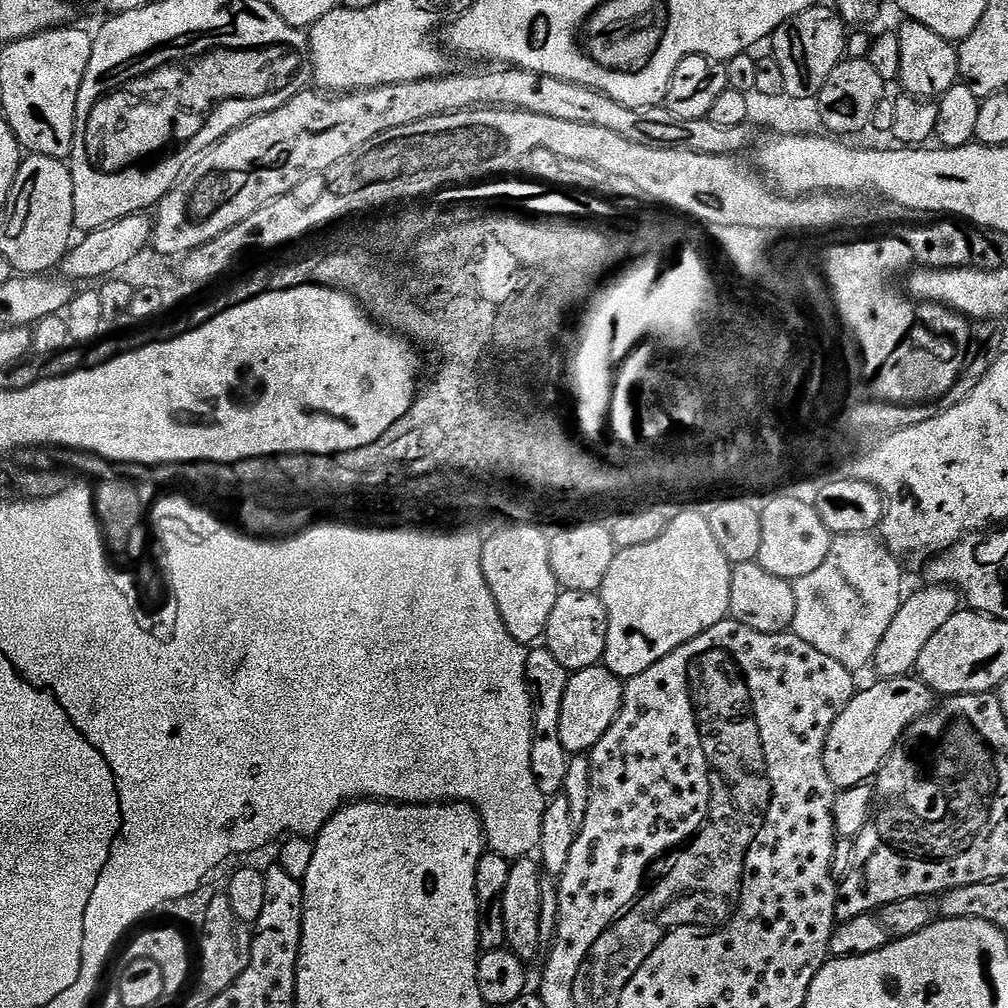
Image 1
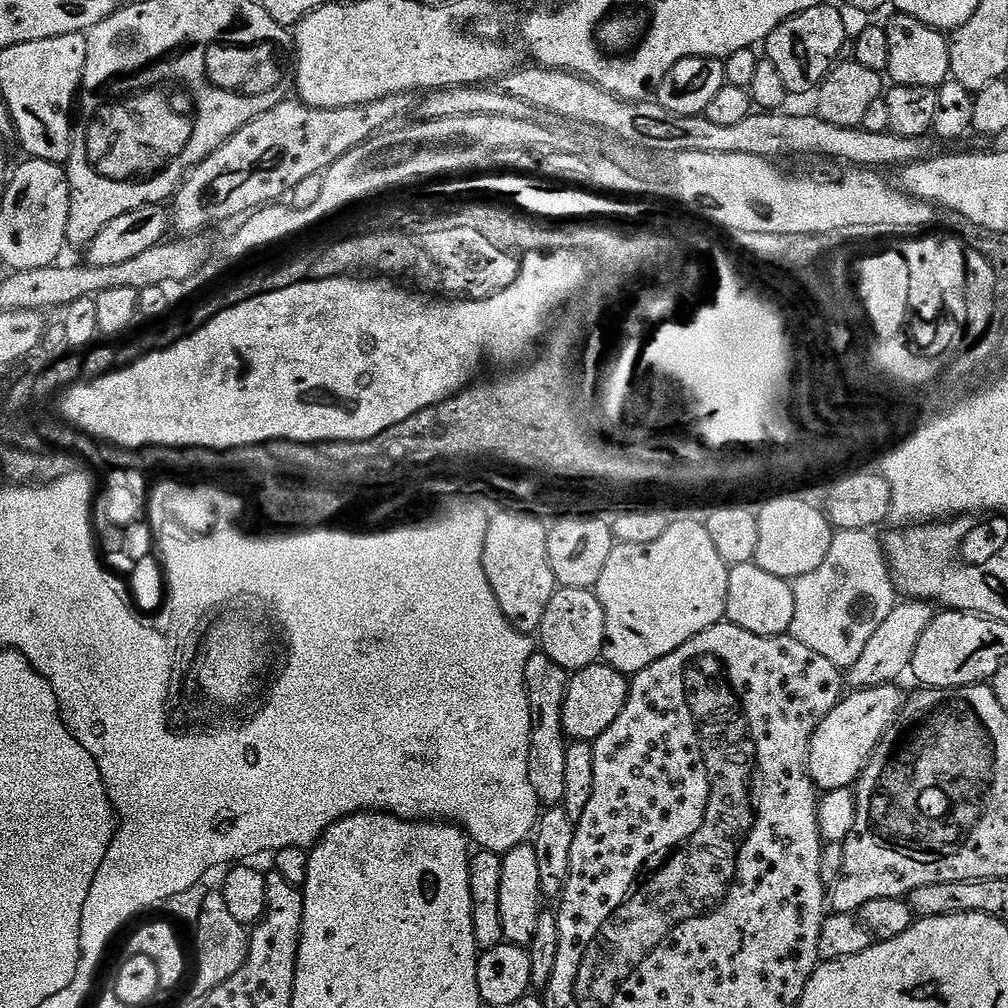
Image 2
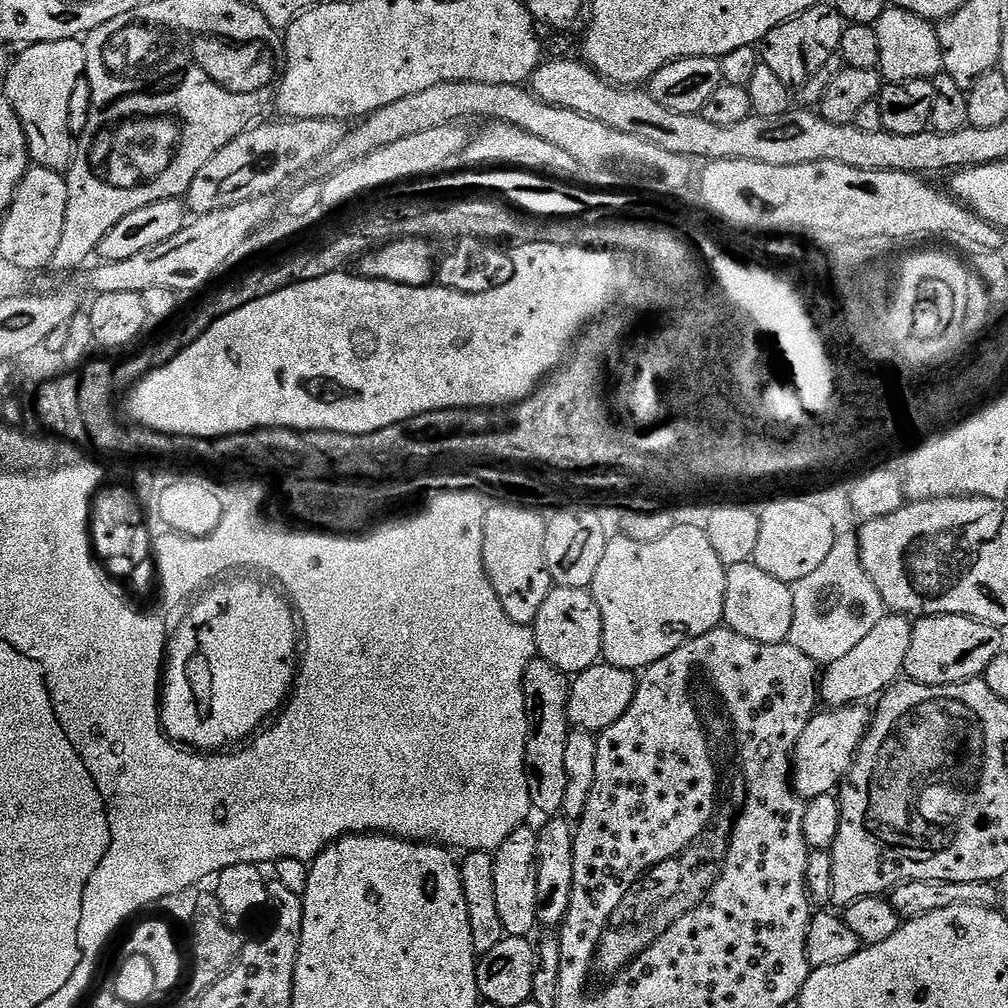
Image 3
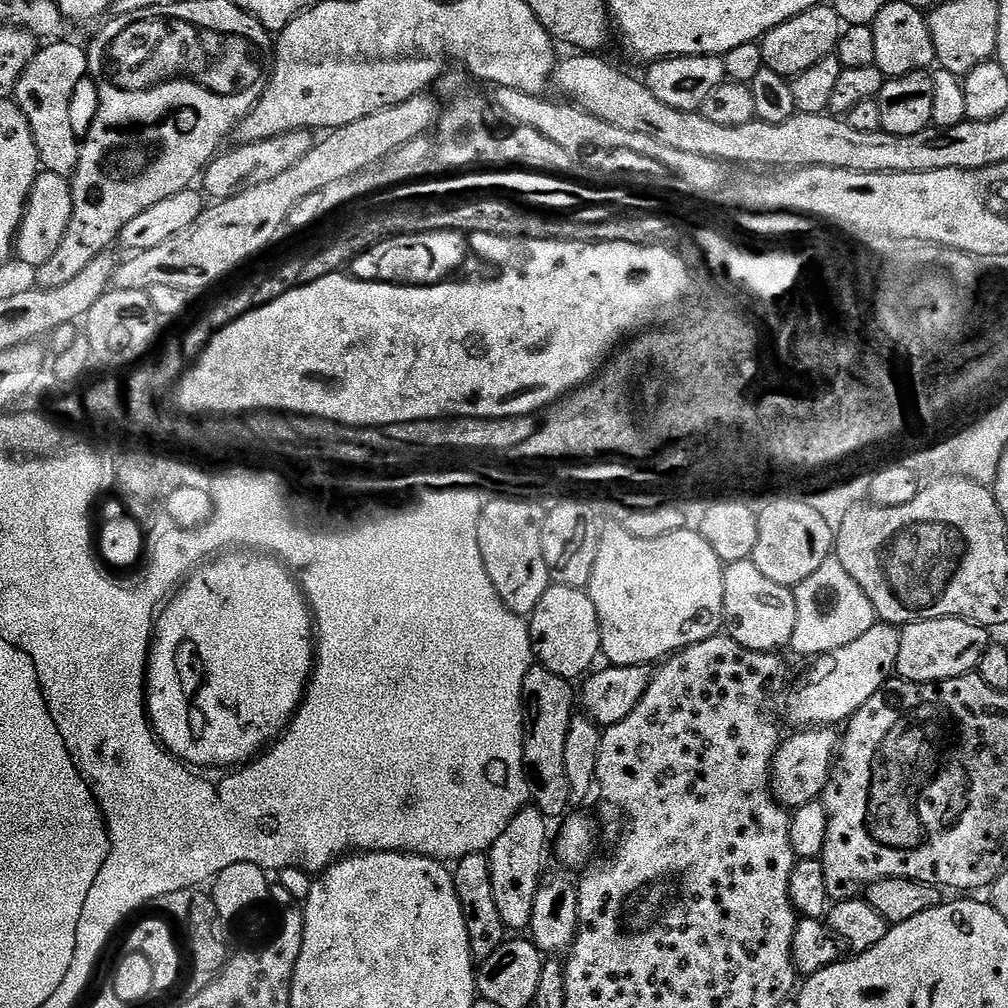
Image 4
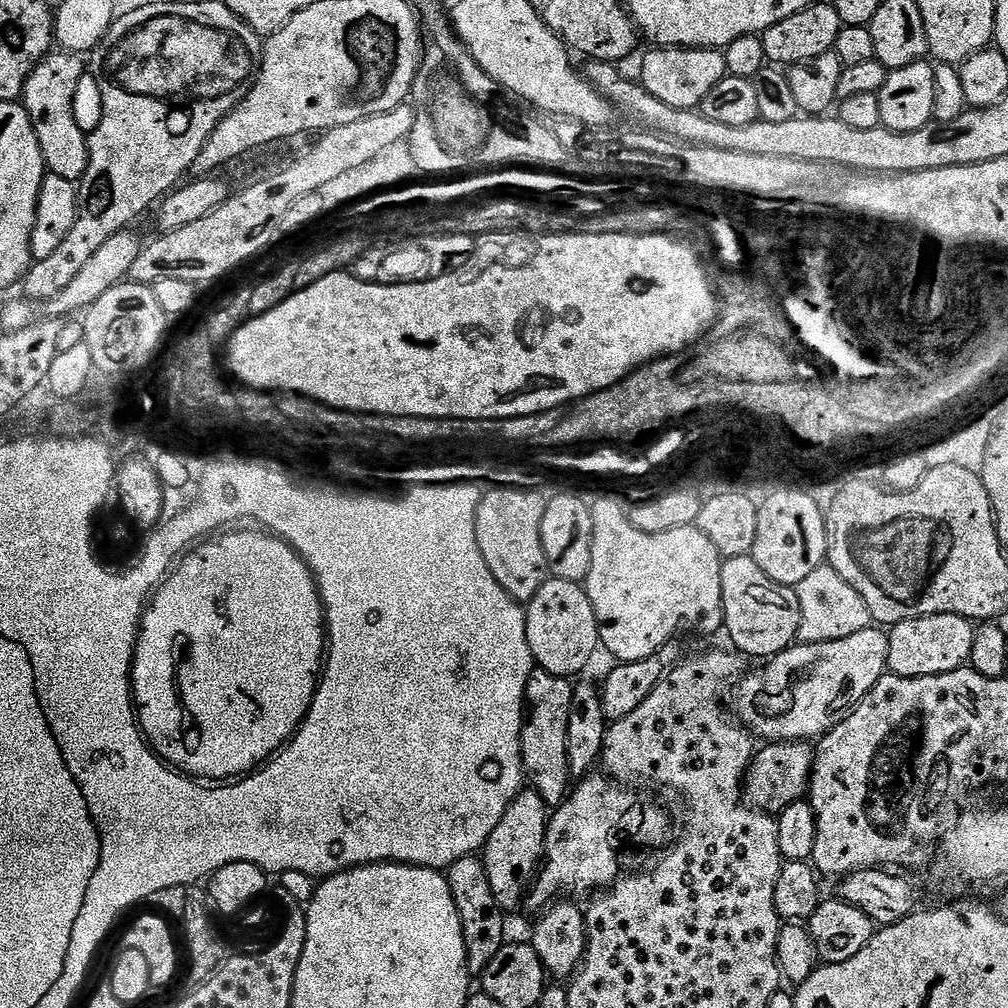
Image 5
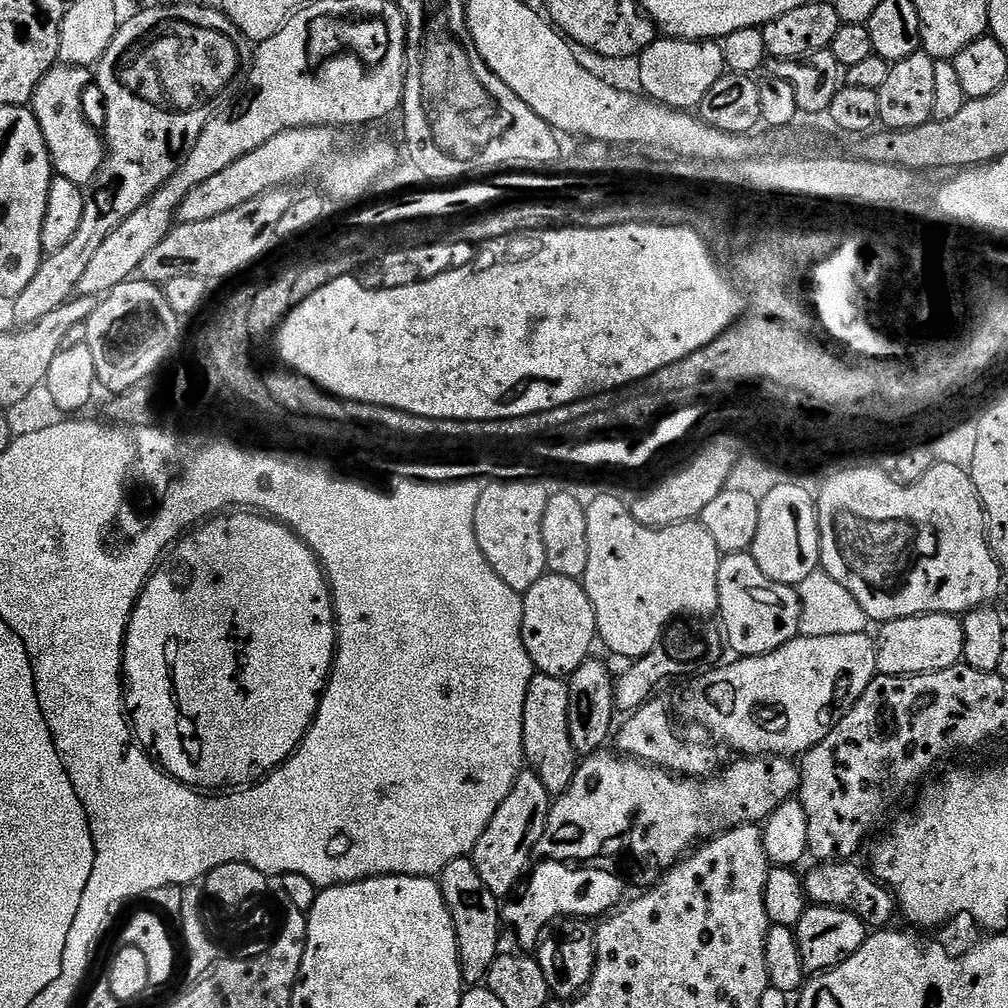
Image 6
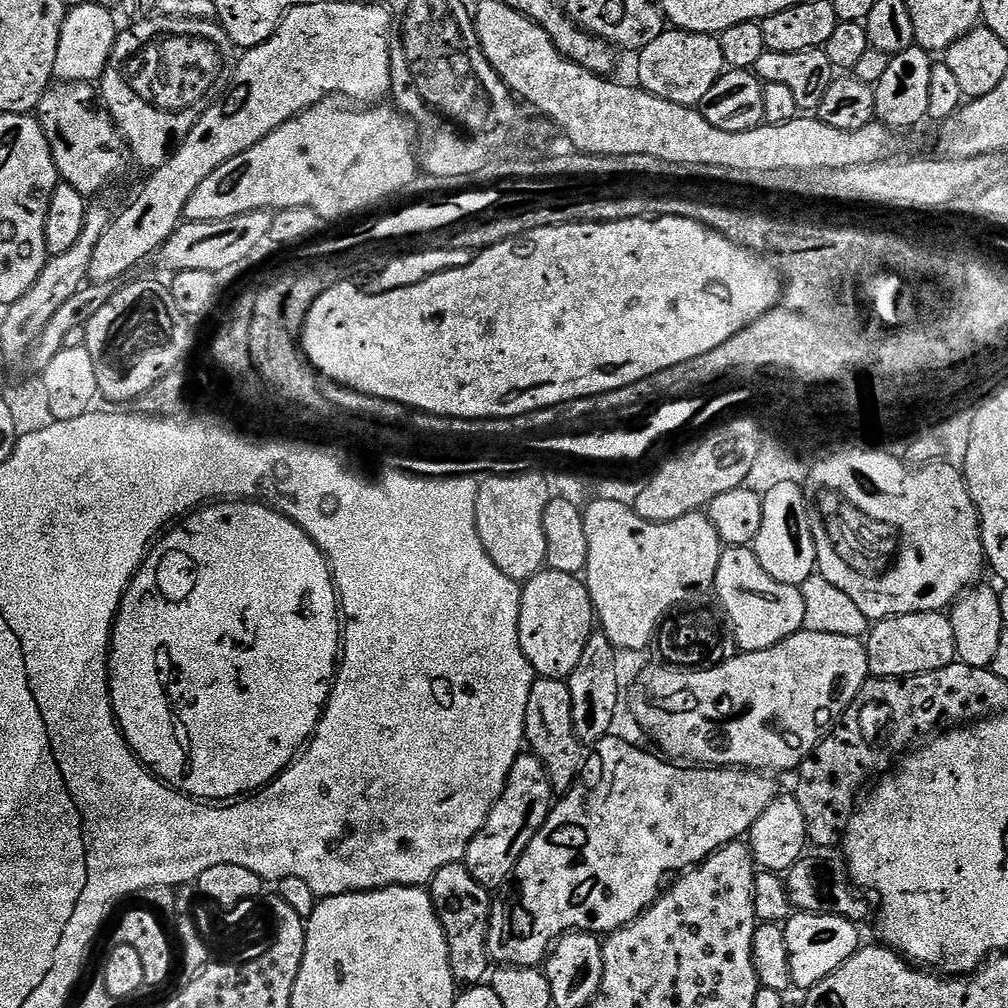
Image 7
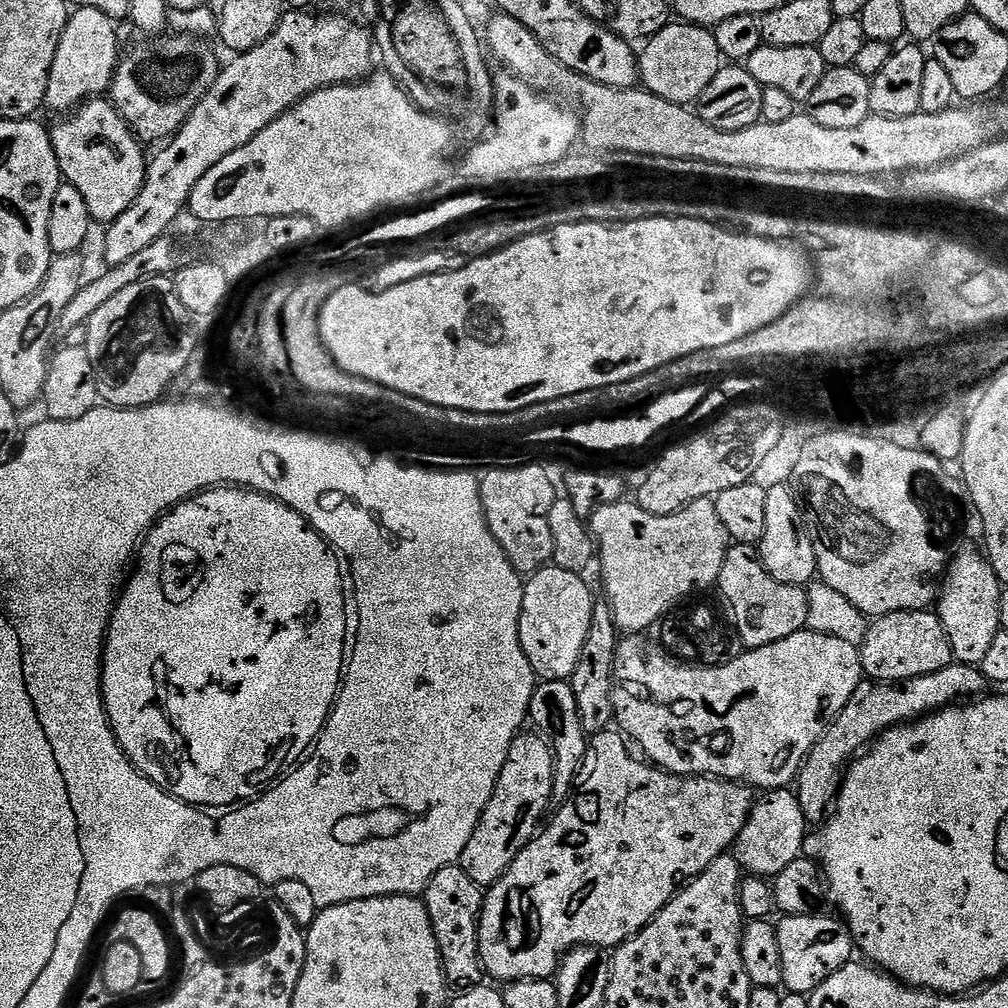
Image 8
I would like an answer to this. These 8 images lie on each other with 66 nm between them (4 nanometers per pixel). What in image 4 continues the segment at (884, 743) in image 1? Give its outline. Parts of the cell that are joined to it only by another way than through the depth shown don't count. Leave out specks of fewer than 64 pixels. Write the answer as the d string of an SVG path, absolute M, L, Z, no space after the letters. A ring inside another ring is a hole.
M808 726L796 730L792 737L781 739L780 748L772 759L770 792L785 808L795 810L806 806L806 802L820 800L824 787L832 772L832 765L838 755L838 736L828 726Z

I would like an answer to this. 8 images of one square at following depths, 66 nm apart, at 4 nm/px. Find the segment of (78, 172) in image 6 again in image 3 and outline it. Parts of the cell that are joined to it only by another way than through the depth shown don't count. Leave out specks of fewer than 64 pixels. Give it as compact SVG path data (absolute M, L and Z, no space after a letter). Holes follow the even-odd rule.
M63 40L62 42L42 42L30 44L17 60L8 65L3 77L2 90L10 98L18 118L22 122L22 130L26 130L28 139L28 155L33 165L49 168L61 174L67 173L72 166L74 155L74 132L72 136L72 99L76 96L76 87L81 87L85 79L86 50L80 40Z

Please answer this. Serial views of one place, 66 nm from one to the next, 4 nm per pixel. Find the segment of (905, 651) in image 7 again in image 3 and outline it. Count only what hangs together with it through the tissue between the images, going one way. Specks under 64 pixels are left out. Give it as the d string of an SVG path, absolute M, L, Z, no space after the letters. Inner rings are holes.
M946 614L919 617L912 625L910 650L906 650L903 675L911 683L926 686L946 686L983 677L986 666L990 666L990 662L994 662L994 658L1002 650L1000 636L1002 636L1001 629L993 628L991 624L984 624L980 620L972 620L969 616Z

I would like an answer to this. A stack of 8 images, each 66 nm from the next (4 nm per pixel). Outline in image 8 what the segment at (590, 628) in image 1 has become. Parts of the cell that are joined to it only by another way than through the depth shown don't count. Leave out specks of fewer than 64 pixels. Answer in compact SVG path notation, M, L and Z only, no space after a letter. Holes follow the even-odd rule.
M545 566L527 577L520 615L520 641L540 680L568 680L580 662L594 605L592 592L584 579L581 573L555 566Z

